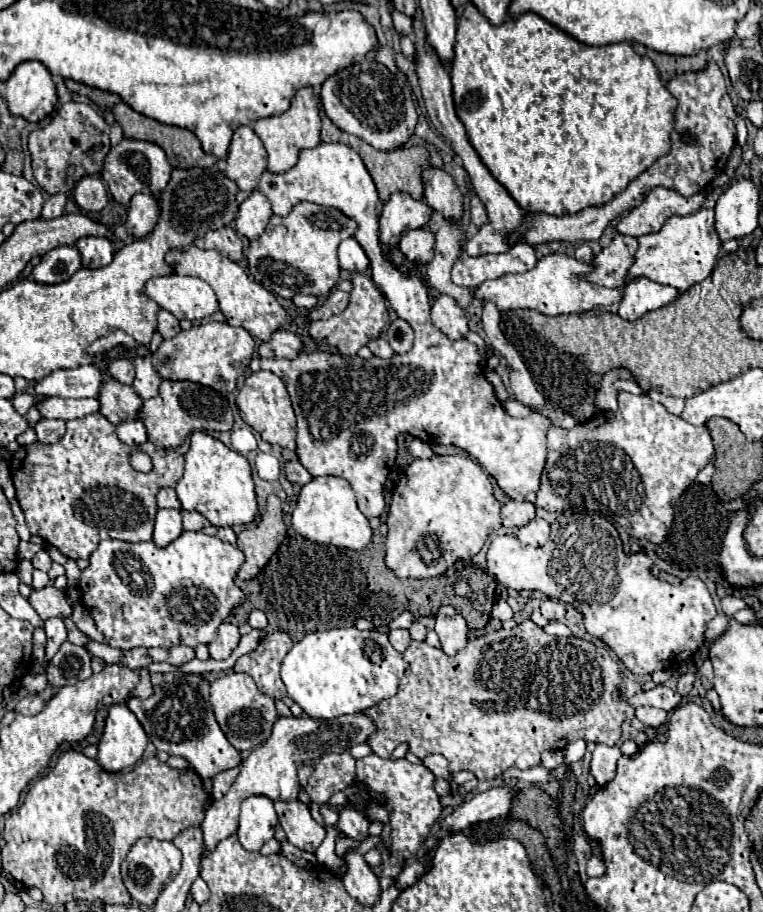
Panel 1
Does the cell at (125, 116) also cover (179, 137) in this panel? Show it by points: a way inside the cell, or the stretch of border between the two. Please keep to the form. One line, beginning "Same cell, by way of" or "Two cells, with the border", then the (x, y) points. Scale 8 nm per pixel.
Same cell, by way of (152, 131)

